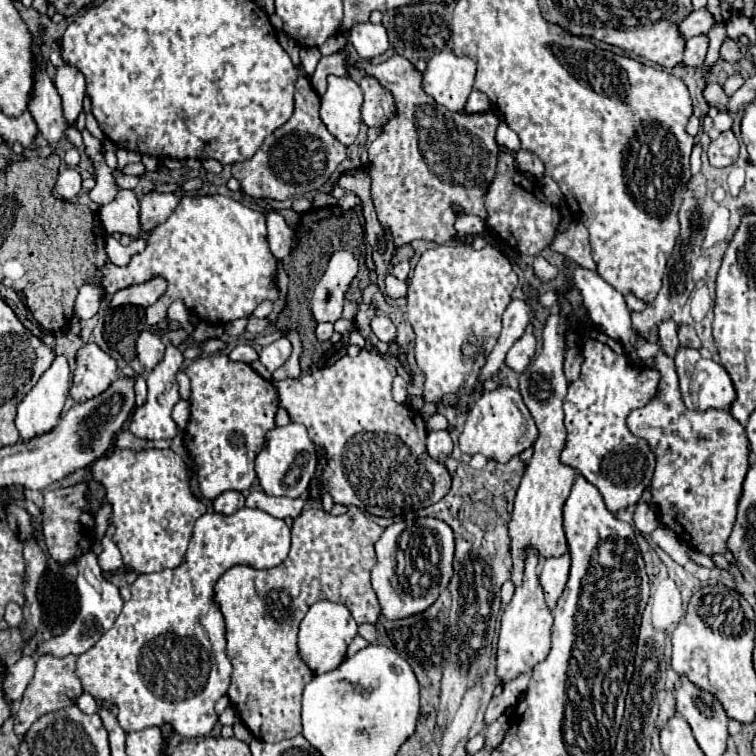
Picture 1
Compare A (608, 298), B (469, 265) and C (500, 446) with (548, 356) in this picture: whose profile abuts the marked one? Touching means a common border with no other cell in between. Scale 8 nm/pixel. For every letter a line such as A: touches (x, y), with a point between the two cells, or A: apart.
A: apart
B: apart
C: touches (530, 414)

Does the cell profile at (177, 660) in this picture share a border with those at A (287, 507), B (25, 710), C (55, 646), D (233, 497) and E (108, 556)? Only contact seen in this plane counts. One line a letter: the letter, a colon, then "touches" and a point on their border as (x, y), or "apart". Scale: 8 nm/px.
A: touches (264, 512)
B: touches (78, 675)
C: touches (104, 632)
D: touches (229, 514)
E: apart

